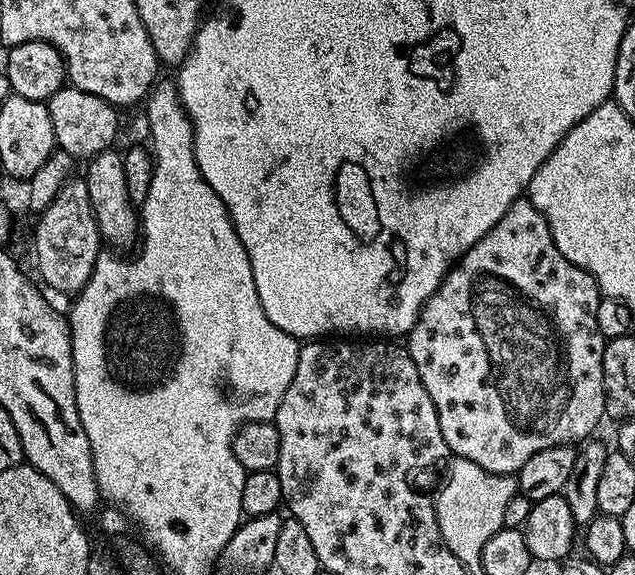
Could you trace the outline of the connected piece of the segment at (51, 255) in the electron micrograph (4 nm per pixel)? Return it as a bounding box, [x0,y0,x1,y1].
[33,176,103,296]

